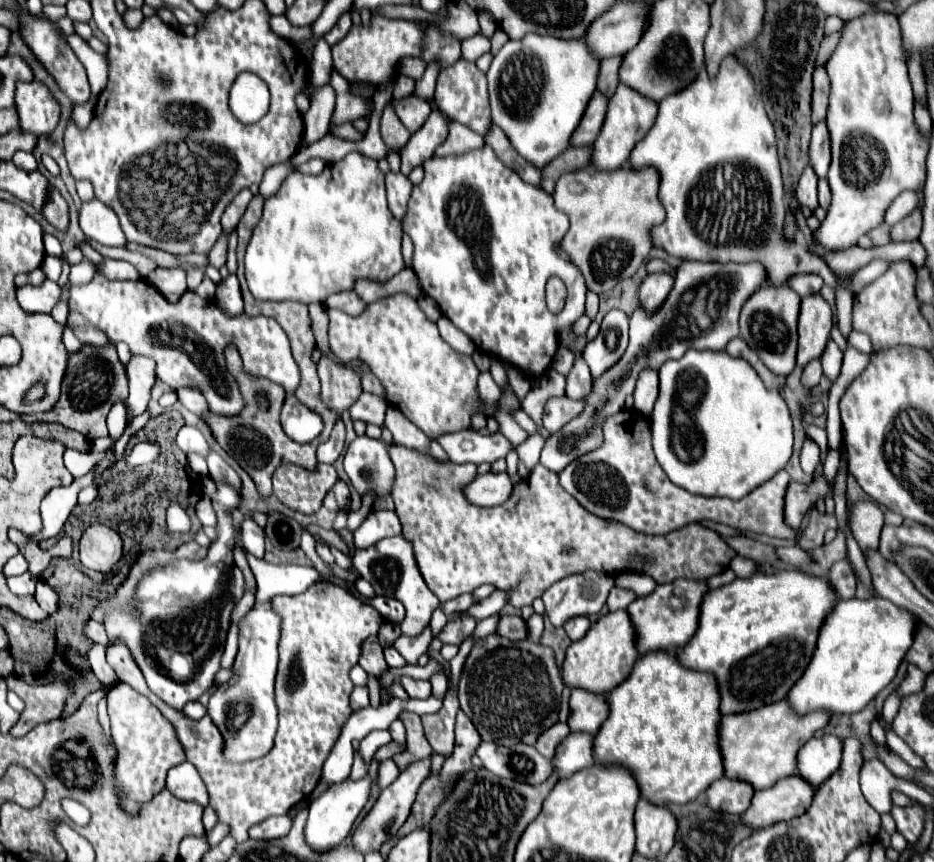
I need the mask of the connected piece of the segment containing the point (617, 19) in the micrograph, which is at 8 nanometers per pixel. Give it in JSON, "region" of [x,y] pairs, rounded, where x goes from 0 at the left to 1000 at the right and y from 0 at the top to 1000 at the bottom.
{"region":[[[660,2],[649,16],[640,19],[627,35],[625,49],[640,70],[670,63],[683,51],[692,32],[692,7],[670,7]]]}

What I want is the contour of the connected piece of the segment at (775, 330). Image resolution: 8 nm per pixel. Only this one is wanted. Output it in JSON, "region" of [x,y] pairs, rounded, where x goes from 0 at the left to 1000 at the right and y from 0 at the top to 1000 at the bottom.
{"region":[[[816,332],[812,334],[794,355],[792,364],[792,392],[809,406],[812,415],[820,427],[831,436],[844,436],[852,425],[852,404],[854,404],[854,362],[857,343],[844,332]]]}

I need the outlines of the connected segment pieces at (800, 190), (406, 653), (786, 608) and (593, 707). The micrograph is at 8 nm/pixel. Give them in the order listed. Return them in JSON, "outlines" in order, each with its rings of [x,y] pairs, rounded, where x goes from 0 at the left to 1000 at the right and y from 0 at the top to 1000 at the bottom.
{"outlines":[[[[863,193],[857,209],[854,209],[854,216],[852,216],[852,232],[859,237],[859,239],[865,239],[867,244],[872,244],[876,239],[876,230],[874,230],[874,211],[876,211],[876,204],[872,202],[869,193]]],[[[458,725],[448,739],[427,738],[421,749],[437,770],[445,771],[449,762],[457,756],[463,741],[461,726]]],[[[833,661],[827,666],[809,664],[805,671],[797,673],[788,671],[786,675],[767,684],[758,684],[754,689],[747,731],[737,747],[726,752],[724,763],[732,775],[758,780],[767,787],[771,805],[771,828],[794,828],[820,817],[835,814],[863,777],[874,749],[876,729],[893,701],[895,689],[891,687],[889,677],[861,664]]],[[[615,800],[610,810],[610,849],[627,849],[638,852],[649,835],[649,812],[647,807],[638,807],[625,800]]]]}

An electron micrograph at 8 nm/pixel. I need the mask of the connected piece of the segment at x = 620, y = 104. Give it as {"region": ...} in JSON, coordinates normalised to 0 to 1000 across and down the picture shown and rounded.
{"region":[[[664,97],[651,118],[647,144],[642,148],[640,160],[634,167],[632,190],[640,197],[666,195],[672,186],[675,174],[681,169],[681,165],[685,165],[692,158],[692,151],[696,151],[696,146],[702,137],[702,130],[704,130],[704,123],[700,123],[700,118],[692,118],[692,114],[687,114],[685,109],[679,109],[679,104]]]}

